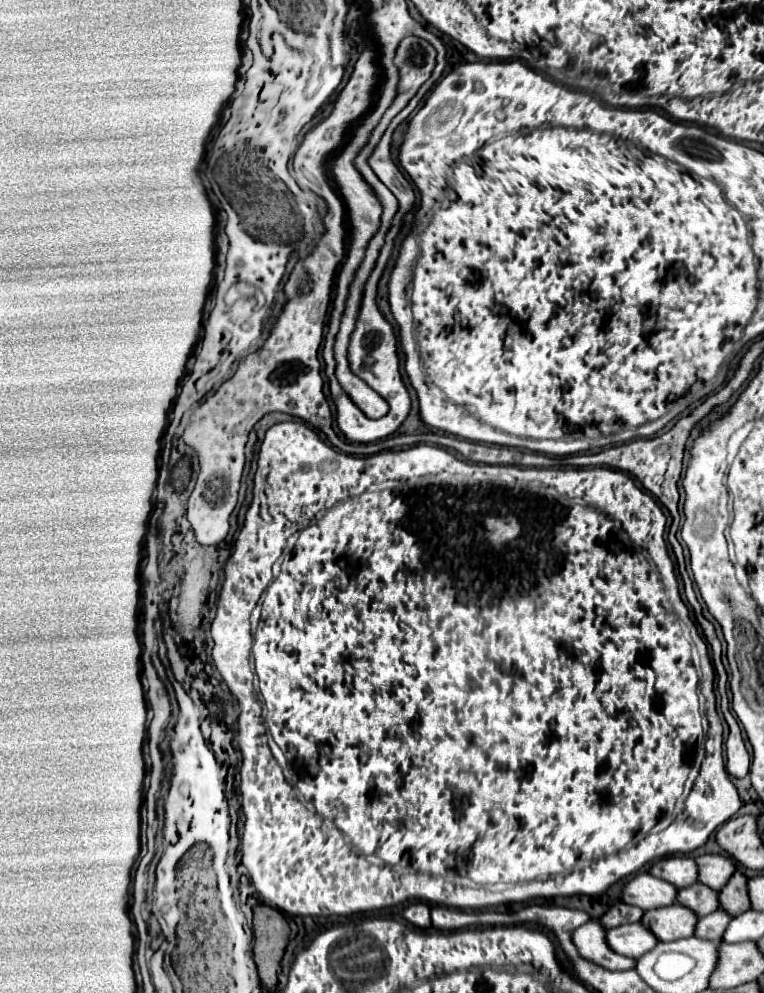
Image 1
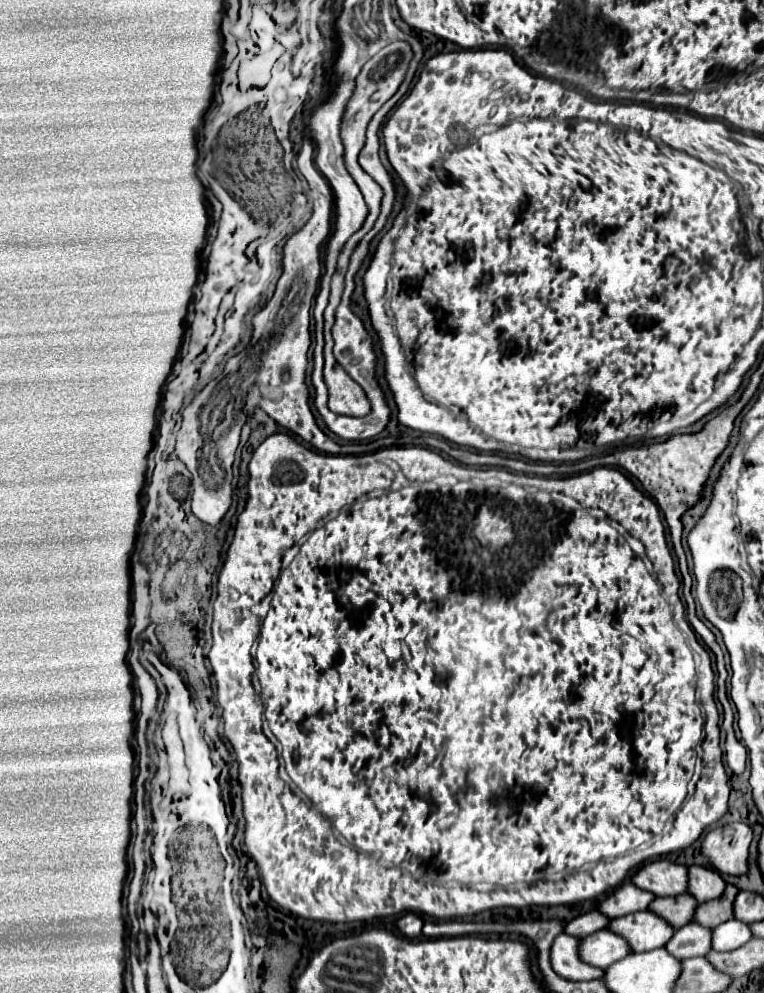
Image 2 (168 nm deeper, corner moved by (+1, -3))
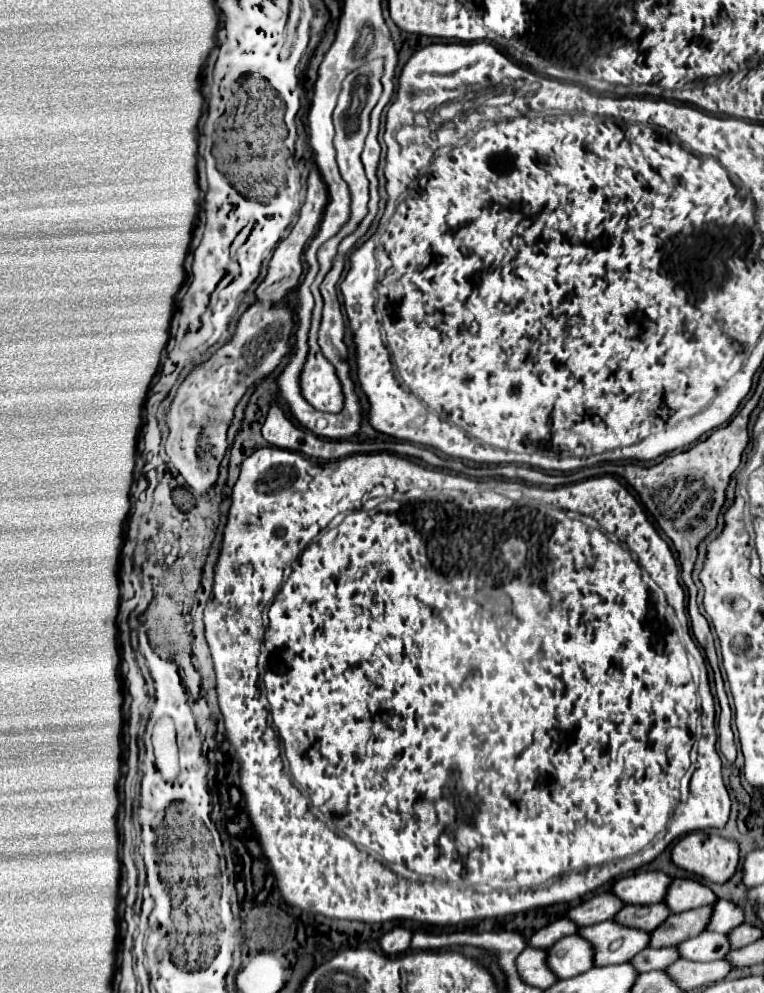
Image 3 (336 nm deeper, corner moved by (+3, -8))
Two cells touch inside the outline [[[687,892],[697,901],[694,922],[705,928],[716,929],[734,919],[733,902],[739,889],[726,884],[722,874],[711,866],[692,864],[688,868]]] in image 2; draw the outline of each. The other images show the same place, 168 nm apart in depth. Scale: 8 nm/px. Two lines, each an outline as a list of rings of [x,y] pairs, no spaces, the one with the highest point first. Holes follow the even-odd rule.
[[[697,864],[689,866],[687,892],[693,895],[698,904],[720,897],[725,886],[722,874],[711,866]]]
[[[726,884],[720,897],[716,897],[705,903],[697,904],[697,910],[694,913],[694,922],[704,925],[705,928],[716,929],[725,921],[734,919],[733,902],[739,889],[732,884]]]

